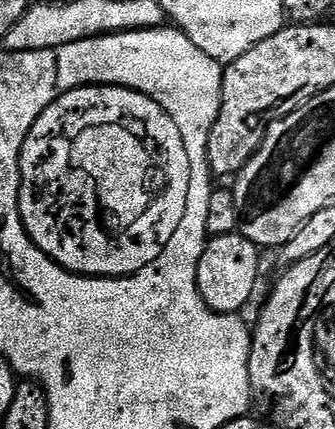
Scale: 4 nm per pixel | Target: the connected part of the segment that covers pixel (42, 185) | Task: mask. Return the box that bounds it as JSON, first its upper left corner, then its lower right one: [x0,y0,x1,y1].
[18,86,190,276]

